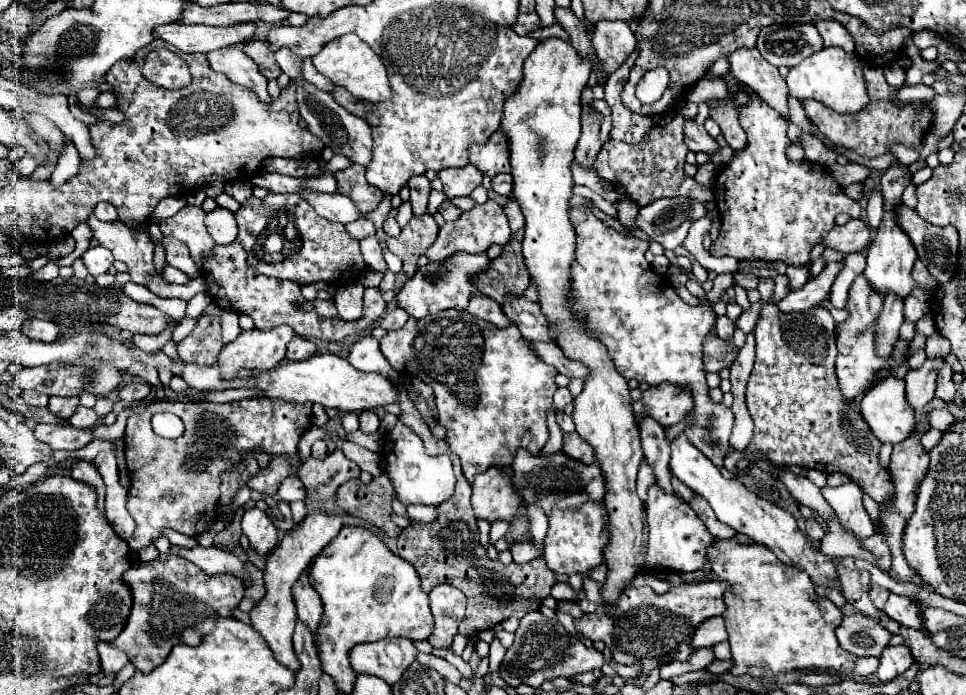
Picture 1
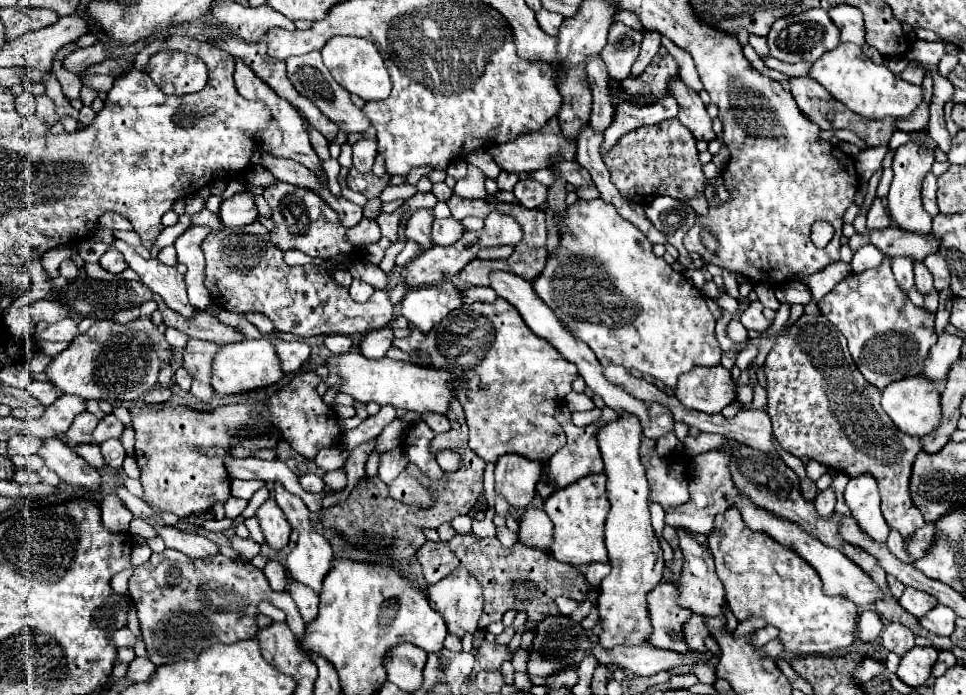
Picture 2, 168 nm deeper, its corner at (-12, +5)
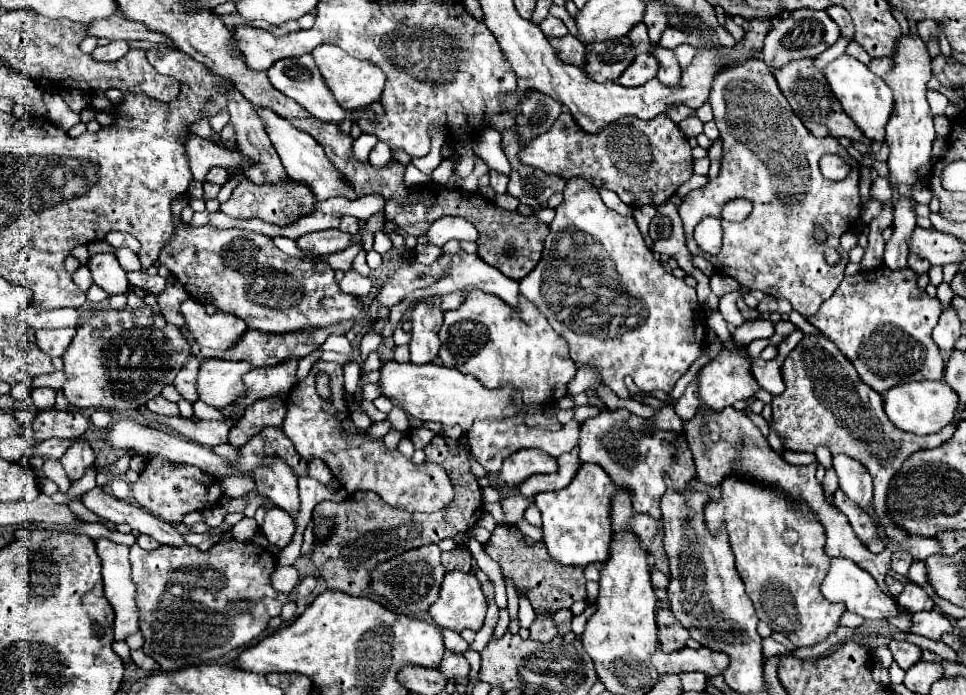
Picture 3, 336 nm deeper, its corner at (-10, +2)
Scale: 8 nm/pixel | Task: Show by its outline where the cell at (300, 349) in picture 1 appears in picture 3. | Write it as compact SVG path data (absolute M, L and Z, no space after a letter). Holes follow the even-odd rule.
M290 356L282 364L268 366L268 368L252 368L246 376L244 382L248 382L248 394L244 398L236 400L236 406L250 406L258 398L272 396L280 390L290 390L296 384L296 368L298 368L298 358Z

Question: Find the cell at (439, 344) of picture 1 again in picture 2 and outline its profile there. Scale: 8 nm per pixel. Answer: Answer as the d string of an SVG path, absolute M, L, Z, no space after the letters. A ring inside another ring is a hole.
M498 297L494 303L474 303L464 305L462 309L454 309L434 331L420 333L412 329L412 333L404 339L394 339L394 345L406 353L424 349L432 357L432 365L462 377L456 383L458 401L464 407L468 427L470 427L470 449L484 461L496 464L498 457L506 453L518 453L528 459L548 461L558 449L566 445L566 435L562 427L554 419L556 407L564 401L564 397L572 391L572 381L578 377L576 365L568 363L546 339L538 339L518 311Z

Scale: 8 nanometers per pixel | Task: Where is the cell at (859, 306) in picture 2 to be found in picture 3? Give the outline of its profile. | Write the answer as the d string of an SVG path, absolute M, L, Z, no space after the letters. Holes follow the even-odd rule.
M882 266L876 270L858 272L854 276L856 280L844 278L842 284L832 294L832 298L828 298L828 302L824 302L824 306L820 306L820 310L812 318L808 318L808 322L816 326L822 334L832 338L832 342L836 342L836 346L854 364L862 382L866 382L880 394L912 380L942 380L944 360L932 340L932 330L942 314L938 298L930 298L926 292L918 290L916 286L918 276L912 274L910 268L892 272L890 268Z

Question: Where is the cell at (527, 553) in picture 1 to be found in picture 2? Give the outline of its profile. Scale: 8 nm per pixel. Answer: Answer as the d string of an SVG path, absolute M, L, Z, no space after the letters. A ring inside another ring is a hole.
M534 507L524 509L518 539L528 547L536 547L536 549L546 551L552 543L552 521L550 521L550 517L542 509L534 509Z

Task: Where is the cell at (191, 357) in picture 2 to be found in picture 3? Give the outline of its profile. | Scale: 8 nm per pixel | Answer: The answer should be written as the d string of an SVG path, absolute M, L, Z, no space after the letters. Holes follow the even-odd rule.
M190 354L186 364L182 366L182 370L178 370L176 378L174 378L174 386L176 390L182 394L184 400L188 402L196 402L198 400L198 392L196 392L196 378L198 378L198 368L200 368L202 358Z

